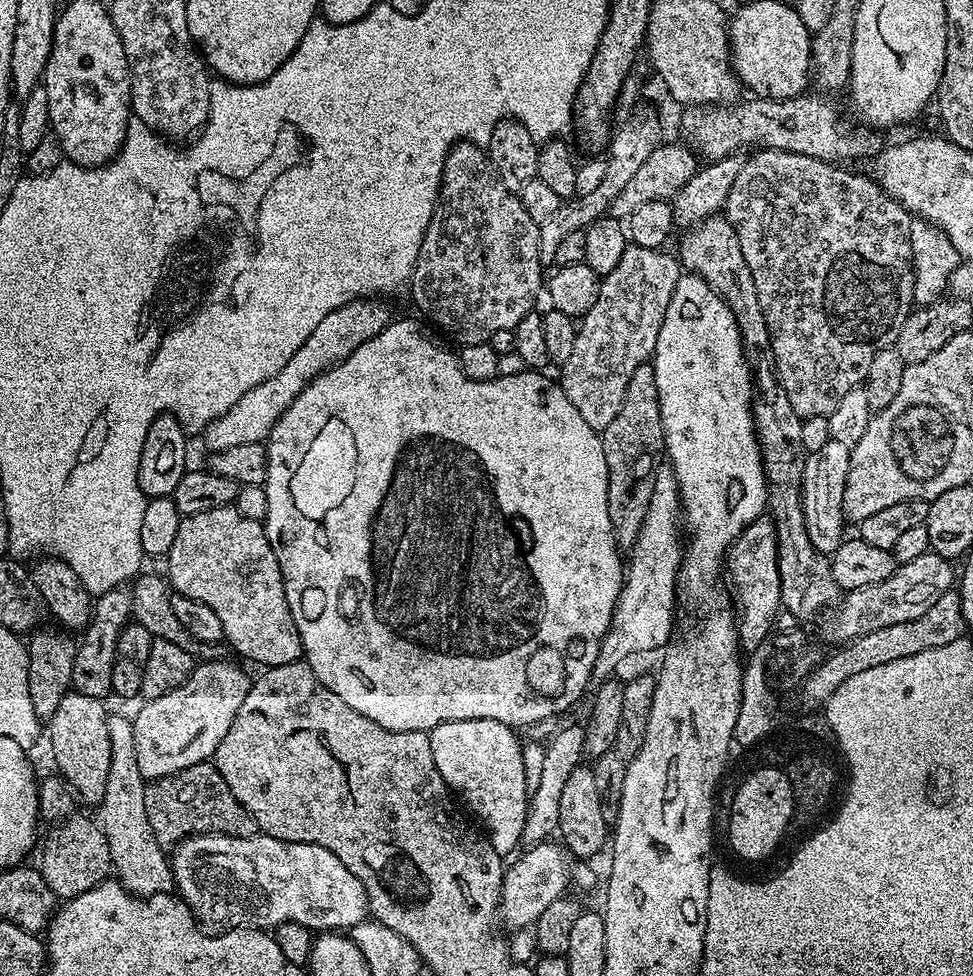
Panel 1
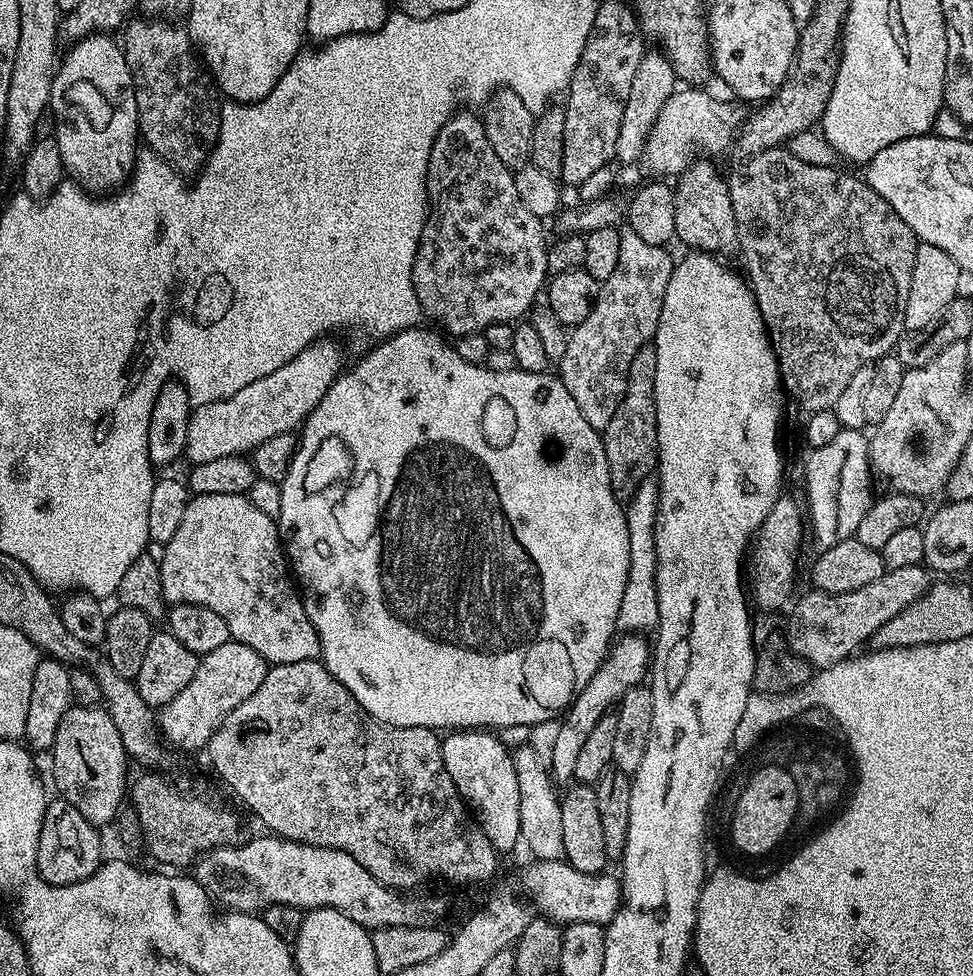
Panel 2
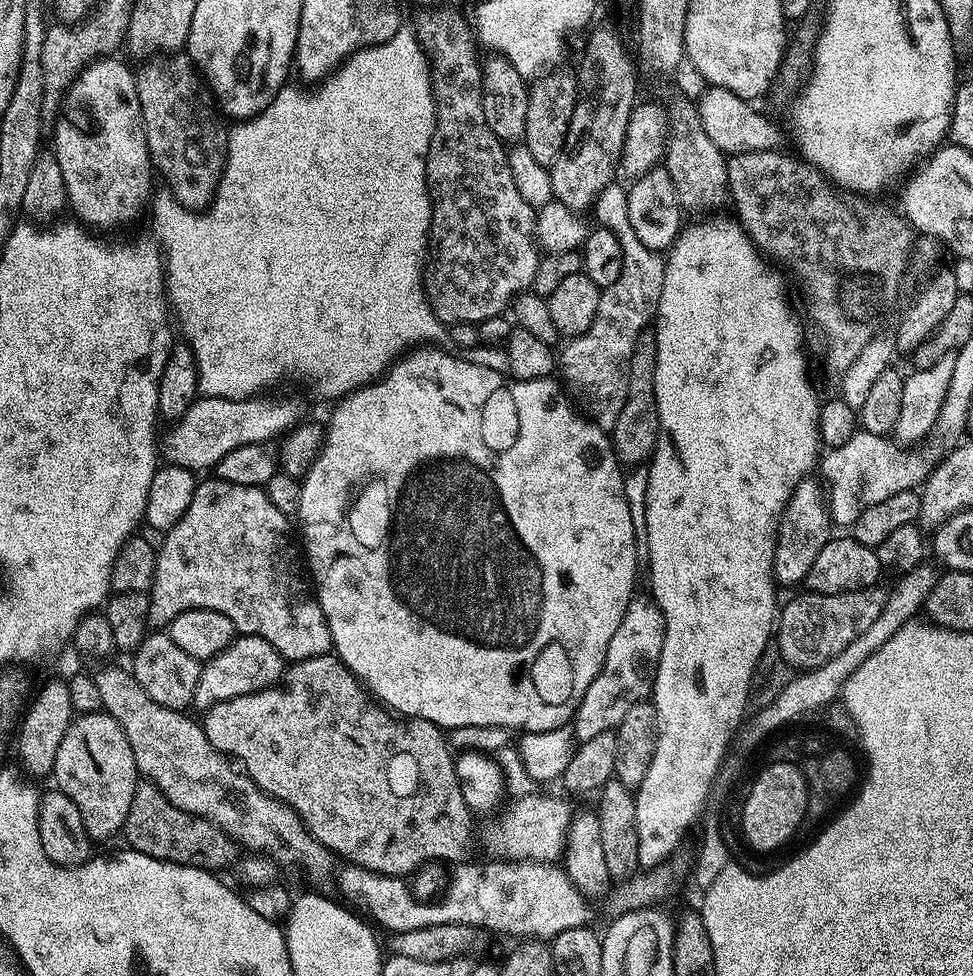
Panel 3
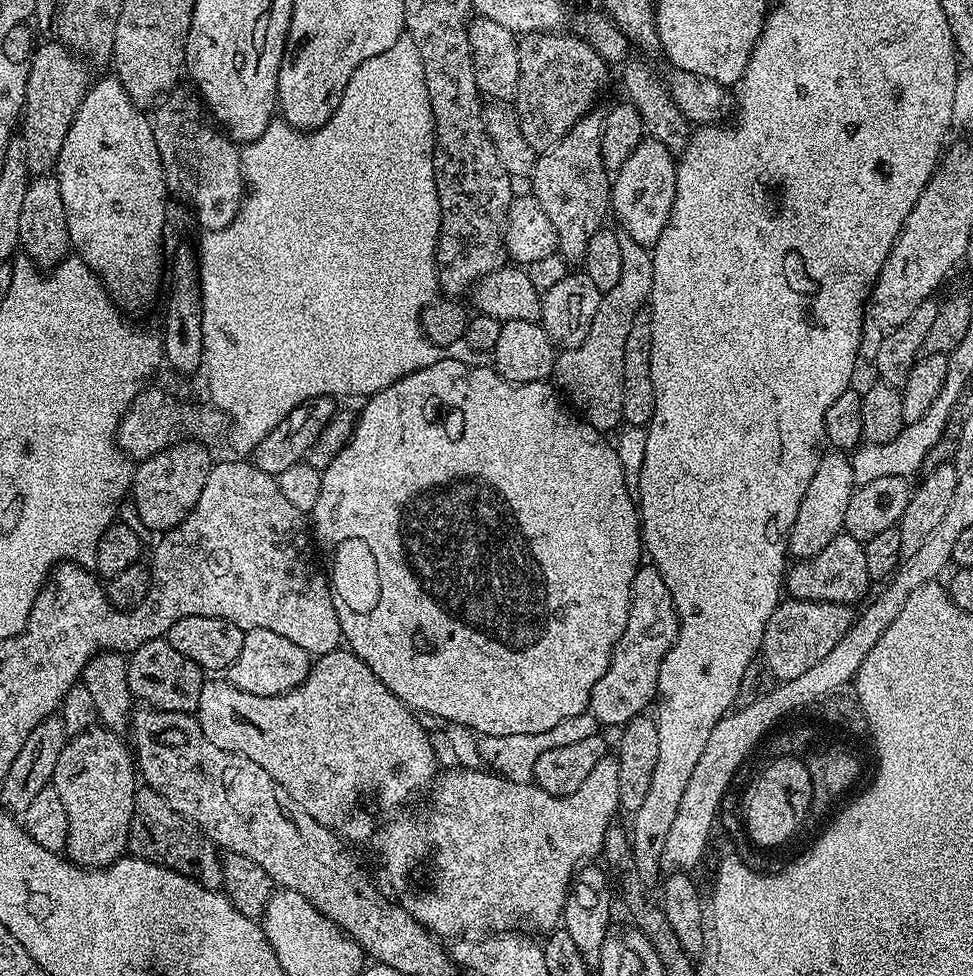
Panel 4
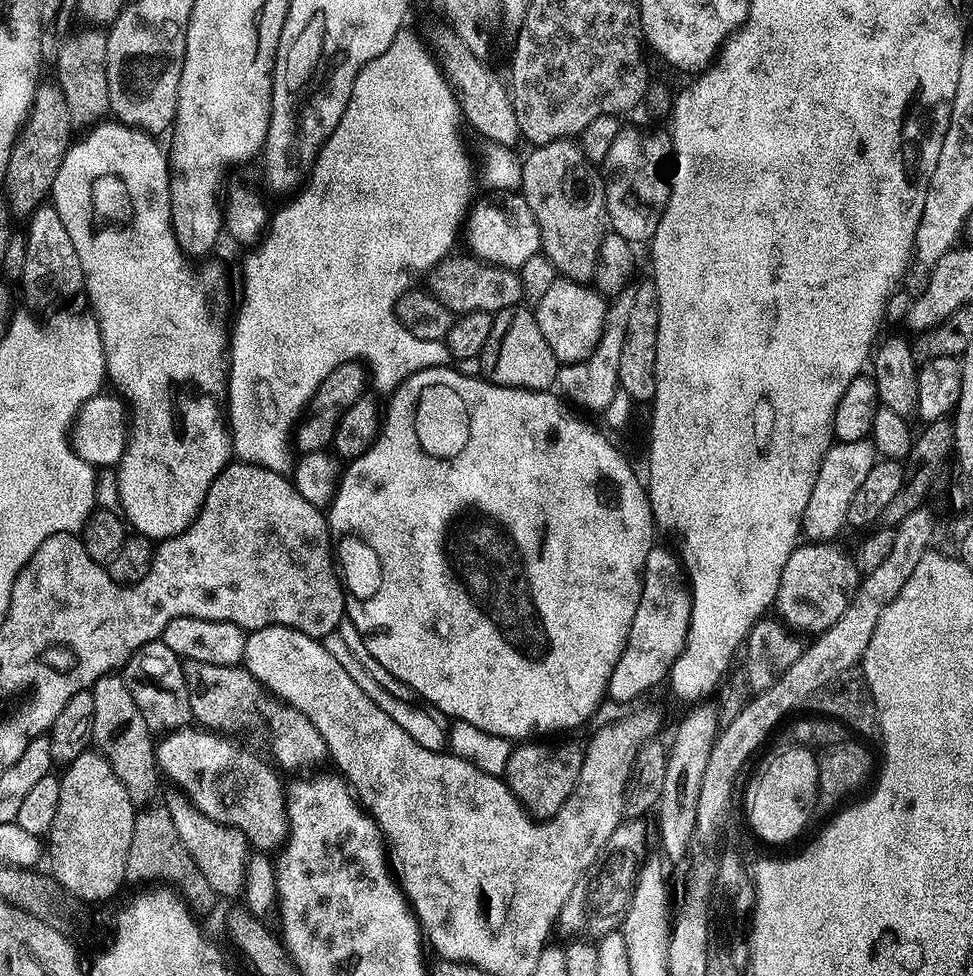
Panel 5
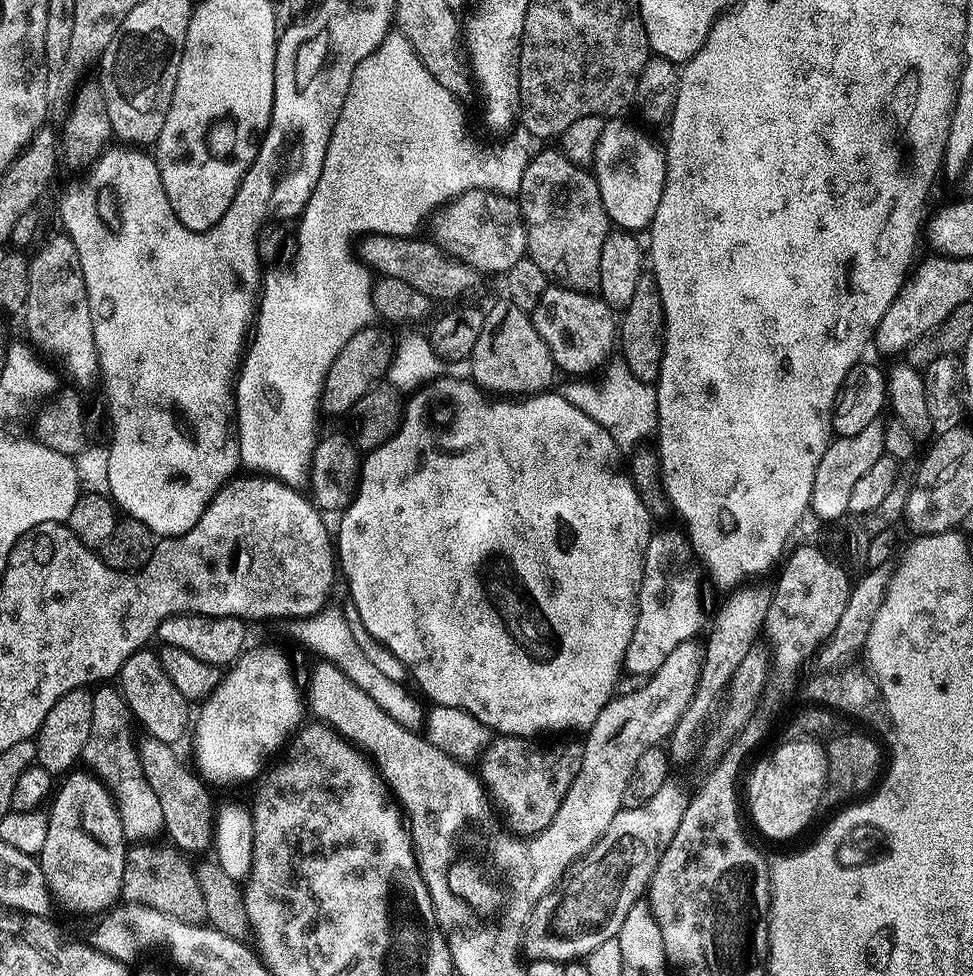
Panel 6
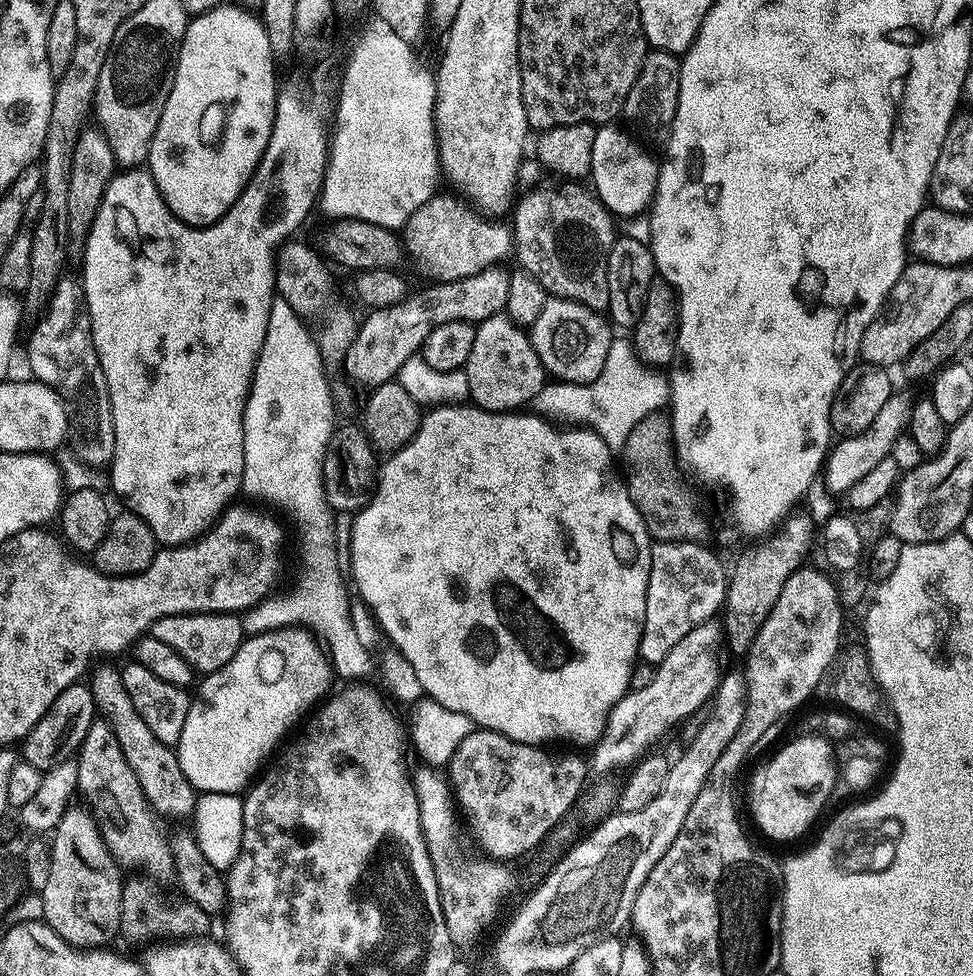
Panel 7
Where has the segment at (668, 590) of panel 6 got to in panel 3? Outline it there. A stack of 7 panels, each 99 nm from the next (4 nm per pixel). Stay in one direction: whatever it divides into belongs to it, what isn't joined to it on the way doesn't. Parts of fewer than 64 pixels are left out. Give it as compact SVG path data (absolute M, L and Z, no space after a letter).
M633 595L626 614L622 614L622 623L614 630L606 658L598 678L590 682L590 690L582 698L576 715L573 716L571 729L576 733L577 741L598 738L598 734L611 732L626 718L630 706L645 703L652 695L652 684L656 681L658 658L662 654L662 642L666 634L664 611L661 610L651 595Z

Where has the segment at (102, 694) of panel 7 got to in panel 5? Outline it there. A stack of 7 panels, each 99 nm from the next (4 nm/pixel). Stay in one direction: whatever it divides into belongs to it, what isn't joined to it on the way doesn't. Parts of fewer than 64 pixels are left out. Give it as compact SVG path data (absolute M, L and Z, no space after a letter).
M173 793L168 800L166 799L166 807L170 810L170 818L174 818L174 827L178 829L178 838L182 838L182 846L190 850L190 858L198 862L198 870L202 870L202 875L205 876L206 882L210 882L217 897L236 895L239 897L245 891L245 885L250 877L248 839L236 828L228 828L225 824L206 818L189 803L187 797Z

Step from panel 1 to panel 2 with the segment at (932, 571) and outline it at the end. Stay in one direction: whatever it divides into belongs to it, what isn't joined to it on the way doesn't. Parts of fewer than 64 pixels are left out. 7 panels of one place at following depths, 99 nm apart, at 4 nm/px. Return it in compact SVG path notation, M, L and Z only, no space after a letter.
M915 564L902 566L902 570L889 568L884 571L882 578L874 578L874 582L870 582L870 586L862 586L862 590L846 594L812 590L809 596L801 598L800 605L792 612L792 621L786 629L788 645L817 669L841 663L857 651L855 648L859 644L867 645L878 626L886 626L890 618L902 614L902 610L923 596L930 587L928 576L930 572L927 567Z

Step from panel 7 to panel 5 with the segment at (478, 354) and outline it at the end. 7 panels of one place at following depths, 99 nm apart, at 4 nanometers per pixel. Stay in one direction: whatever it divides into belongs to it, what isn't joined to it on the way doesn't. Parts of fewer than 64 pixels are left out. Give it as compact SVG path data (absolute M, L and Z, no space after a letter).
M524 307L503 309L493 315L490 338L482 353L483 375L504 388L528 388L532 392L543 392L556 383L558 361L554 350L550 350L550 342L546 342L542 330L538 330L535 311Z

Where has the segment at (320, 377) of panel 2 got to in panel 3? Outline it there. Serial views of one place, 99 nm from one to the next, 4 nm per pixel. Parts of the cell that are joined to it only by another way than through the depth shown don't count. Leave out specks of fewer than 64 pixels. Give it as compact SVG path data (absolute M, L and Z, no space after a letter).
M201 395L189 406L184 414L175 420L168 433L162 436L162 456L169 465L177 468L215 469L216 464L230 450L238 450L238 446L263 444L271 441L271 436L278 432L285 433L297 423L296 412L288 404L279 404L268 398L249 398L247 400L231 400L217 396Z

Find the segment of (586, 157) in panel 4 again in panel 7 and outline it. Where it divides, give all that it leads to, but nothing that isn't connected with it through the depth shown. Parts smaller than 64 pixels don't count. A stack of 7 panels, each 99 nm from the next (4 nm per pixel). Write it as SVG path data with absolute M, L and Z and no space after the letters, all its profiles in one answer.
M576 182L560 183L564 184L558 185L557 188L537 186L525 191L524 197L515 201L514 211L511 213L512 220L510 219L510 226L514 231L514 256L515 259L520 259L519 267L523 271L534 274L534 278L542 282L549 296L561 296L587 308L593 308L595 312L603 313L610 302L606 262L612 244L618 237L618 230L612 225L614 217L587 187L579 188L581 185Z

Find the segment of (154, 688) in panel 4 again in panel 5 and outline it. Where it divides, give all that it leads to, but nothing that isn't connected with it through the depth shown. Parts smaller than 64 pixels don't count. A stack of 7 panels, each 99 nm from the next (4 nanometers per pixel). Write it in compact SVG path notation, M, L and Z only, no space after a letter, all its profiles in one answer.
M163 639L151 640L142 646L124 664L122 675L130 694L134 698L138 710L142 710L142 718L146 718L146 726L153 733L167 734L177 728L187 728L193 723L190 710L190 690L184 673L185 661L164 644Z

